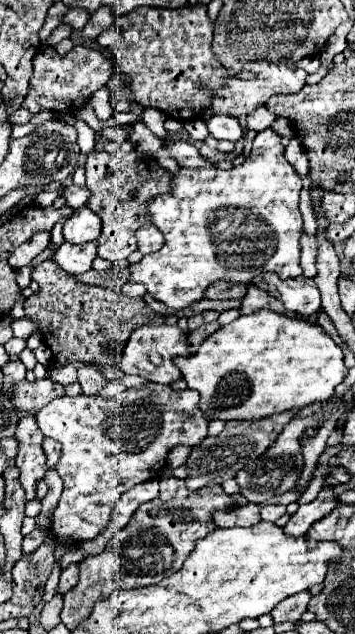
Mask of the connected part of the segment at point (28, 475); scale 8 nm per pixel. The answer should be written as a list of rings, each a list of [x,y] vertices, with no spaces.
[[[24,417],[18,423],[16,429],[18,439],[18,455],[16,455],[16,467],[20,469],[20,483],[26,491],[26,499],[36,497],[36,483],[42,481],[46,473],[46,453],[42,449],[42,431],[36,425],[34,417]]]

